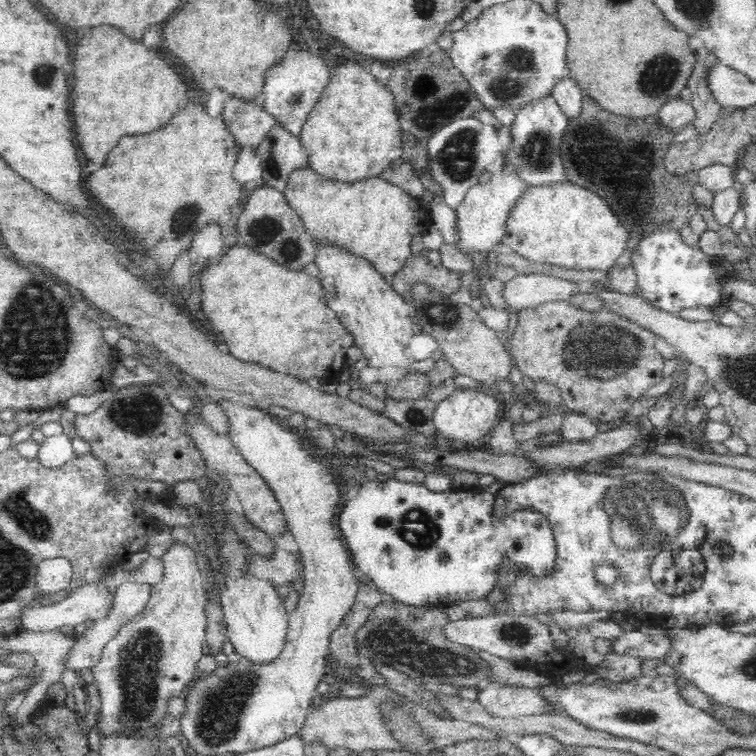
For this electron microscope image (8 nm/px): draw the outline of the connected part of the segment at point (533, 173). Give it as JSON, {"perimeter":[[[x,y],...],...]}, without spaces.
{"perimeter":[[[552,95],[534,98],[515,113],[516,120],[511,125],[510,146],[506,149],[505,157],[513,162],[520,178],[526,181],[528,187],[566,180],[566,172],[560,159],[560,143],[563,142],[569,118],[563,113],[557,100]]]}

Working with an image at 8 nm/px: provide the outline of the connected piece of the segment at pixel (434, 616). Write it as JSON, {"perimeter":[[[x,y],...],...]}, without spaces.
{"perimeter":[[[387,597],[372,610],[366,624],[358,630],[358,652],[365,661],[375,660],[393,666],[426,686],[435,688],[449,684],[456,690],[481,688],[491,680],[491,666],[475,649],[445,637],[444,627],[449,622],[441,606],[416,607]]]}

